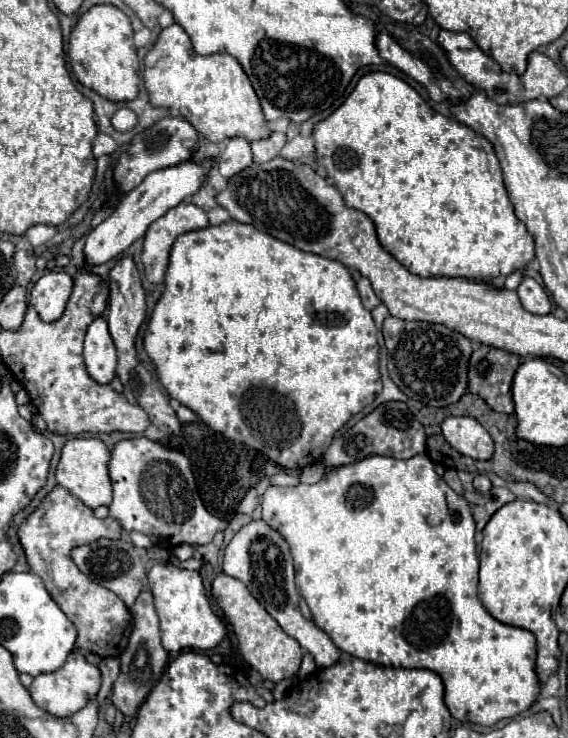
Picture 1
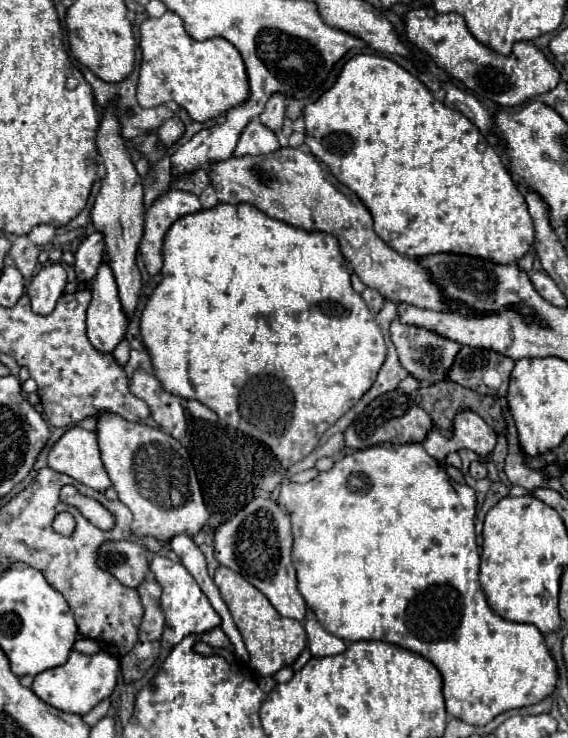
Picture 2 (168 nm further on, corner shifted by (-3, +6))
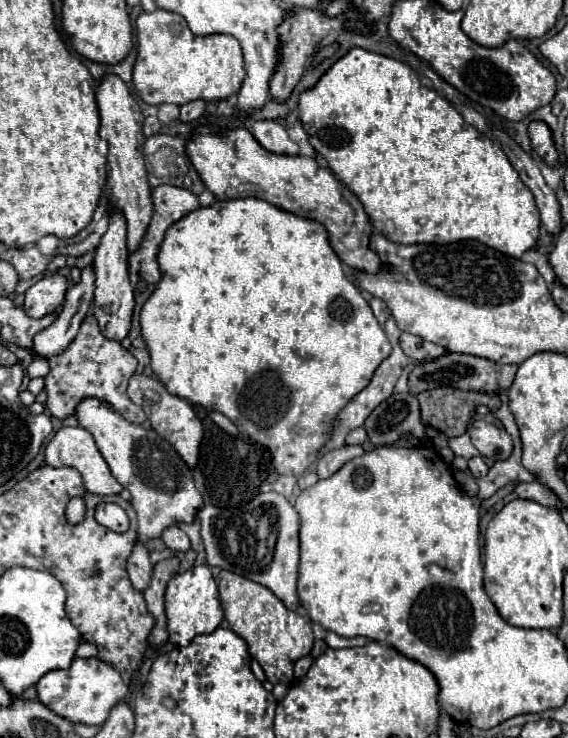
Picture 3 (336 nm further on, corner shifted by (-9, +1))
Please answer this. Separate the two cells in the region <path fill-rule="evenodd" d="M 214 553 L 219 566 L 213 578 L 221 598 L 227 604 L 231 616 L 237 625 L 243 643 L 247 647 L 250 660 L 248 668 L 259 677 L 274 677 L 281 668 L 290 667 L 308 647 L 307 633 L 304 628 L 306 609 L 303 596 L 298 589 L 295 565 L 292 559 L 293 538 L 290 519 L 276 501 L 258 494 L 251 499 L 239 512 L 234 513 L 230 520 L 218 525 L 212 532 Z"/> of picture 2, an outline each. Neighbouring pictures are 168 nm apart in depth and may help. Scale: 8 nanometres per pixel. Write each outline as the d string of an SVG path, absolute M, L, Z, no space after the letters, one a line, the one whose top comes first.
M256 494L256 497L242 510L234 513L230 520L218 525L212 536L214 556L220 566L226 566L241 574L269 599L273 608L284 618L305 622L308 607L299 592L293 565L290 519L276 501Z
M219 565L214 574L214 584L227 604L249 652L248 668L252 669L259 678L274 677L281 668L292 666L301 652L308 647L304 623L281 616L261 591L231 568Z

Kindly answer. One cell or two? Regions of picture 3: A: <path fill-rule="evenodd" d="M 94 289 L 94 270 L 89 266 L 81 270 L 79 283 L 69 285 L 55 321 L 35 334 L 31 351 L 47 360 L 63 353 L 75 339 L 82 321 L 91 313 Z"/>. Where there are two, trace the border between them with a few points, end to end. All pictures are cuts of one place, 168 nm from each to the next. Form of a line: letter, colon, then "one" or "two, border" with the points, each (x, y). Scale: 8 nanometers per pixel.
A: one

